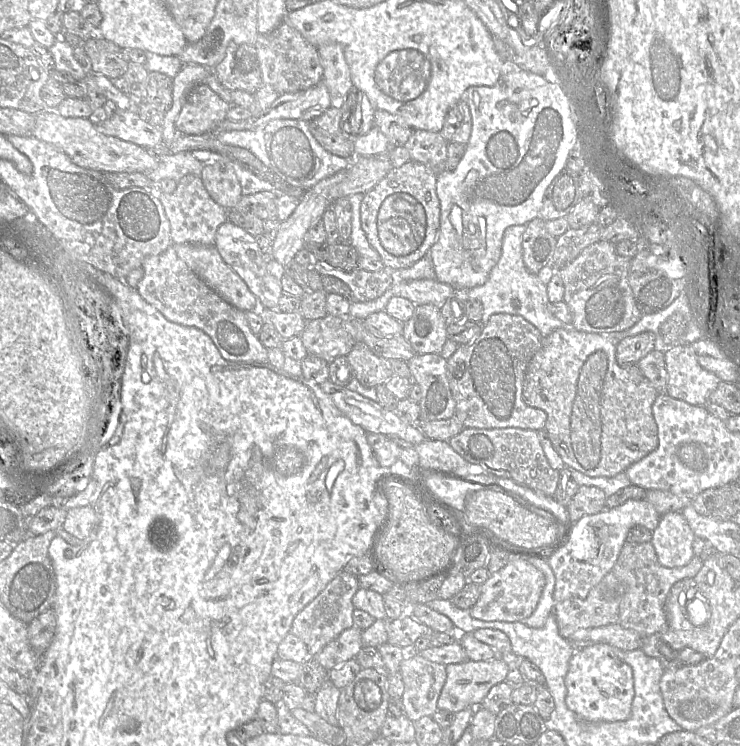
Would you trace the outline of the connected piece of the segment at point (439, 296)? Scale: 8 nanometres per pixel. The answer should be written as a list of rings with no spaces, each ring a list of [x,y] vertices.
[[[418,279],[412,281],[395,281],[397,296],[411,301],[415,306],[432,304],[441,309],[441,306],[454,296],[455,290],[438,282],[436,279]]]

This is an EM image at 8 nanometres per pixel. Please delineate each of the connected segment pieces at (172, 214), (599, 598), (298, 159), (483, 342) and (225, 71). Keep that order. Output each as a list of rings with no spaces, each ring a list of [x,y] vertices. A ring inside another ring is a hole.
[[[193,174],[183,176],[177,183],[175,191],[170,194],[160,191],[159,183],[155,183],[155,191],[170,222],[170,233],[174,244],[215,246],[217,229],[227,221],[227,209],[211,198],[199,176]]]
[[[611,571],[590,590],[585,598],[572,598],[555,603],[553,613],[559,634],[569,640],[580,629],[598,628],[618,623],[620,603],[624,593],[624,584]]]
[[[275,119],[252,130],[223,132],[217,134],[217,138],[222,143],[250,151],[283,181],[283,183],[281,181],[270,183],[259,178],[240,163],[232,162],[243,196],[263,191],[279,194],[281,191],[288,191],[289,188],[301,188],[306,191],[322,179],[353,164],[353,157],[343,158],[326,151],[311,134],[309,121],[305,120]]]
[[[497,313],[490,317],[487,324],[484,326],[481,334],[472,342],[466,345],[459,345],[454,354],[447,360],[447,379],[449,382],[452,397],[455,402],[455,415],[454,417],[463,425],[464,428],[477,428],[477,429],[495,429],[495,428],[521,428],[525,430],[539,431],[544,429],[547,420],[547,414],[538,408],[527,406],[522,397],[522,386],[527,367],[533,356],[538,352],[541,347],[543,335],[531,323],[519,315],[511,315],[505,313]],[[463,364],[465,366],[464,375],[457,379],[454,377],[455,368]]]
[[[255,44],[230,45],[223,60],[213,68],[219,82],[228,90],[243,90],[253,94],[262,84]]]

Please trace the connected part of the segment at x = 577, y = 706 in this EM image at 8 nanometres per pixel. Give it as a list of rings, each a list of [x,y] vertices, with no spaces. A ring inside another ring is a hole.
[[[608,644],[576,649],[565,677],[566,705],[589,722],[625,721],[631,716],[635,696],[632,668],[622,659],[622,650]]]

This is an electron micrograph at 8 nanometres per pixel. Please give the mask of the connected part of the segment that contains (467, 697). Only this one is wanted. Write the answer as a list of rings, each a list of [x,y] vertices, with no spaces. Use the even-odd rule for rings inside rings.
[[[500,657],[445,666],[446,681],[438,698],[437,707],[453,714],[480,707],[490,689],[506,681],[509,665]]]

